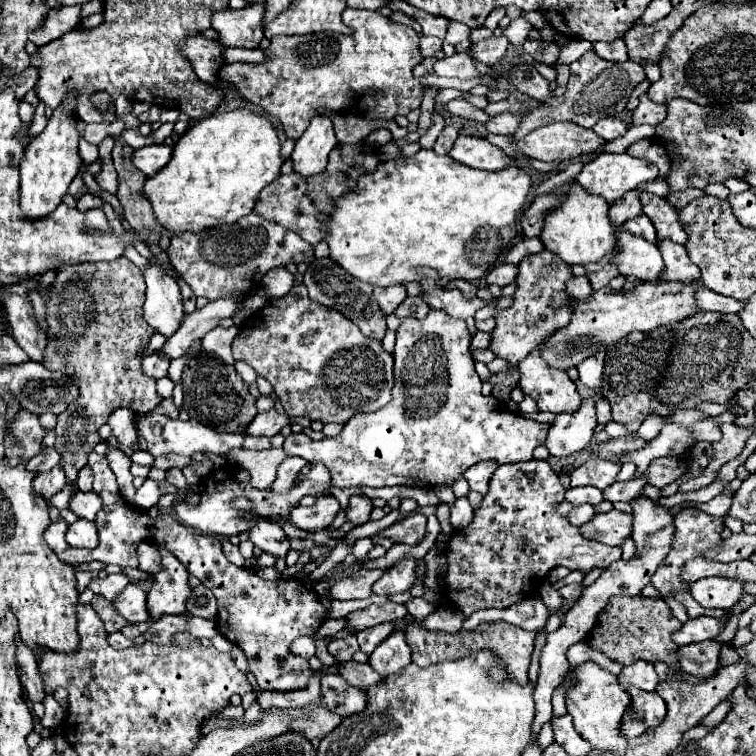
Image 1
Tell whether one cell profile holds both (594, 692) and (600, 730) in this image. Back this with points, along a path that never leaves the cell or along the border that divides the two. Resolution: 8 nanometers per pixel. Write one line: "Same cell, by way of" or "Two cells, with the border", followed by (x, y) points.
Same cell, by way of (598, 711)

